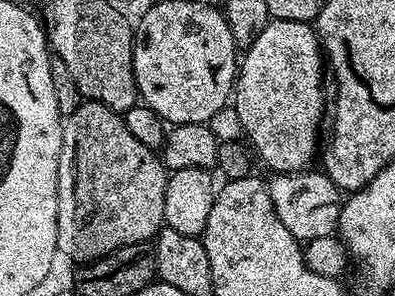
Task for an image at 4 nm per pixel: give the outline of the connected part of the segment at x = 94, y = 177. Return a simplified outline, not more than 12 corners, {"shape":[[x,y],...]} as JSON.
{"shape":[[121,113],[62,123],[58,254],[94,262],[164,226],[168,171]]}

